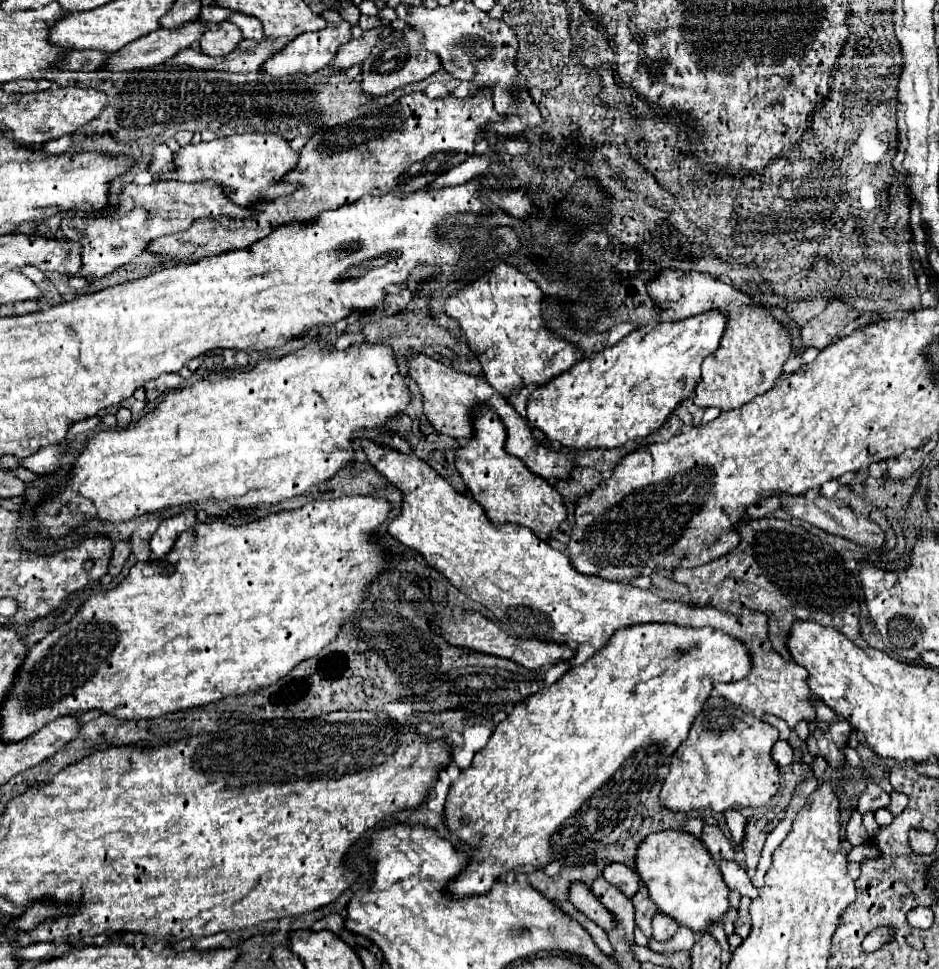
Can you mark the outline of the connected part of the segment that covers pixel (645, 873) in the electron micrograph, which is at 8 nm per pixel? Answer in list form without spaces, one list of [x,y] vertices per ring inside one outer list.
[[[682,830],[650,834],[638,848],[636,872],[644,880],[650,900],[658,906],[658,910],[696,934],[708,932],[710,926],[722,920],[730,908],[730,890],[720,874],[718,864],[700,838]]]

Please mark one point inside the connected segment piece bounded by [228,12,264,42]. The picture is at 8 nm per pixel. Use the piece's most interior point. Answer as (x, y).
(251, 28)

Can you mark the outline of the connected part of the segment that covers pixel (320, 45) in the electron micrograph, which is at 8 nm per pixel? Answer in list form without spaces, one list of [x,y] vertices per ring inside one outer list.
[[[326,10],[322,14],[328,22],[328,26],[324,30],[314,30],[314,32],[304,32],[300,34],[296,40],[292,40],[284,50],[280,50],[280,54],[276,54],[274,58],[270,58],[268,62],[262,64],[264,70],[268,70],[268,74],[272,76],[284,76],[284,74],[296,74],[296,72],[312,72],[312,70],[320,70],[322,66],[330,64],[336,56],[336,50],[352,40],[352,32],[350,32],[350,24],[344,22],[340,18],[340,14],[336,14],[334,10]]]

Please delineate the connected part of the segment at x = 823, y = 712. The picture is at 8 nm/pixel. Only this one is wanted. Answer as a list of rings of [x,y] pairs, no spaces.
[[[814,700],[814,707],[816,708],[816,720],[809,724],[810,733],[814,732],[814,728],[817,723],[824,722],[838,722],[838,714],[832,710],[832,708],[828,708],[824,702],[820,702],[820,700]]]

